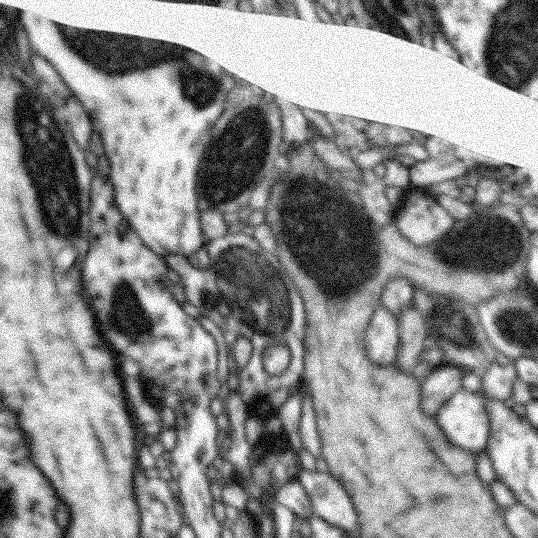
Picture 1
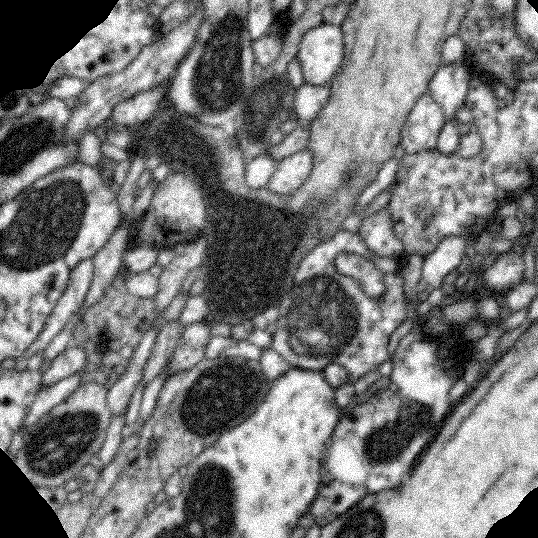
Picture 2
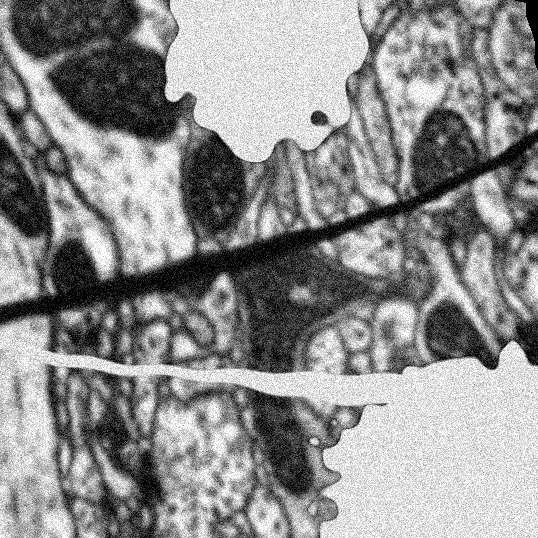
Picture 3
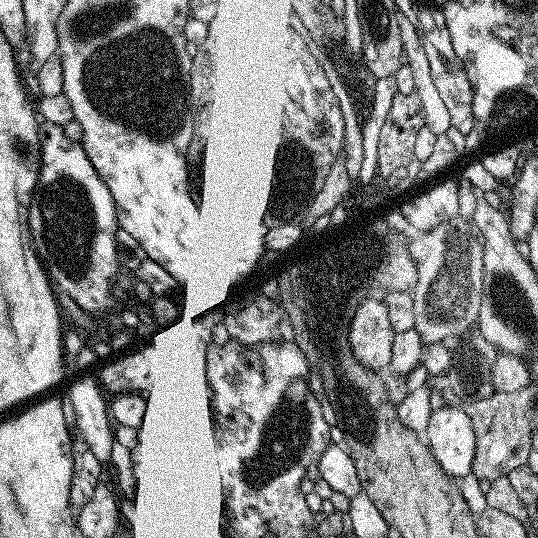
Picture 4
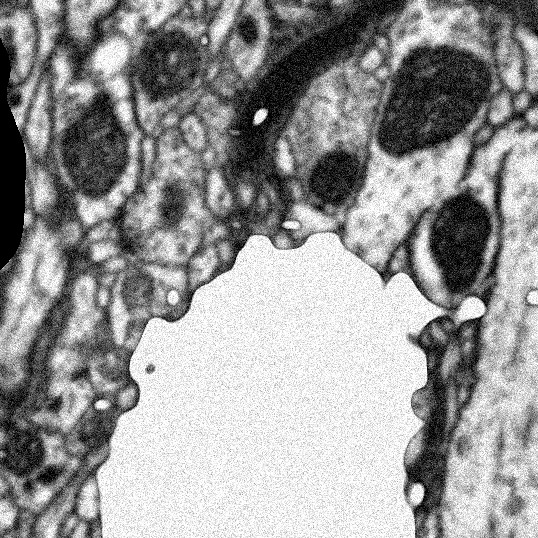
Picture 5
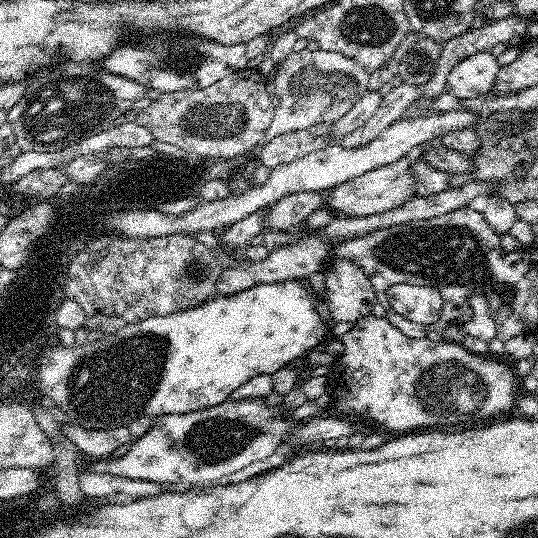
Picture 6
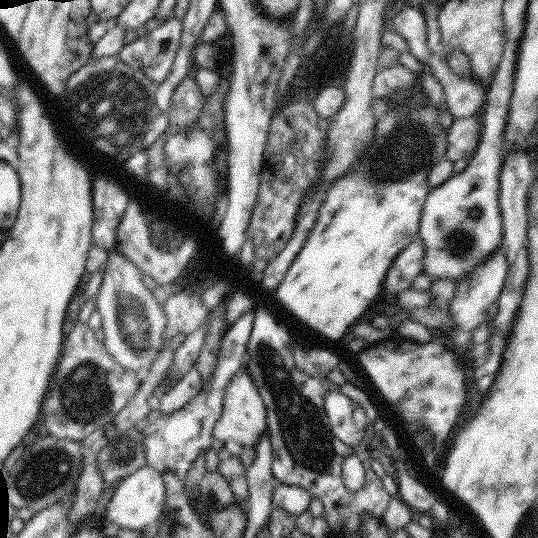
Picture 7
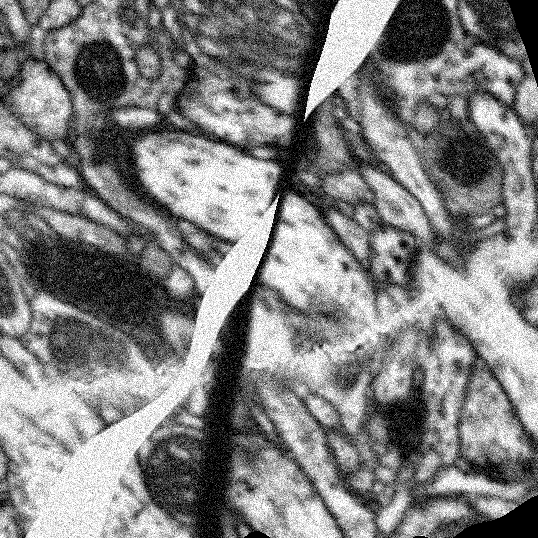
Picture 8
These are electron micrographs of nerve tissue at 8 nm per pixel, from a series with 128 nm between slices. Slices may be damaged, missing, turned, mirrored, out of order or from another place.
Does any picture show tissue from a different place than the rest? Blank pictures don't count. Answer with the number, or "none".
none

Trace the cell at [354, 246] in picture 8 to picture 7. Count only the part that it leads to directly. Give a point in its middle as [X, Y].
[407, 265]

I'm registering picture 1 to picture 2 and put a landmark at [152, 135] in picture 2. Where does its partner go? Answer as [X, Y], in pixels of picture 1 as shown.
[507, 227]

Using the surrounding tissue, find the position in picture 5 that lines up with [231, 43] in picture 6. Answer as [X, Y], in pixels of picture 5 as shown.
[84, 210]

